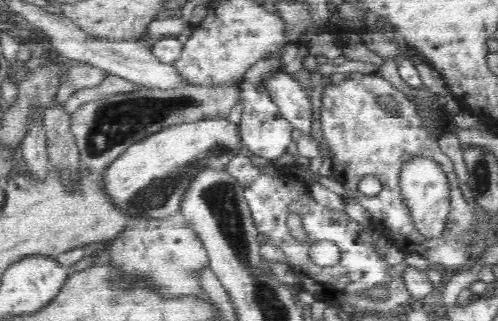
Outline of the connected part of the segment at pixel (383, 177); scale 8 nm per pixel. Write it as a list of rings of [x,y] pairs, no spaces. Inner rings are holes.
[[[301,42],[286,45],[280,60],[280,69],[290,75],[295,75],[294,79],[298,80],[299,87],[303,88],[307,99],[315,103],[314,119],[318,119],[318,127],[322,128],[324,141],[332,152],[331,177],[344,185],[350,199],[356,199],[358,205],[370,213],[369,226],[376,234],[382,233],[390,245],[400,247],[405,252],[418,253],[443,272],[467,266],[471,262],[469,249],[472,235],[474,235],[473,227],[477,221],[477,208],[469,204],[462,196],[455,164],[448,155],[440,150],[437,139],[434,139],[433,134],[426,129],[418,113],[417,105],[377,73],[362,75],[362,73],[354,72],[348,79],[342,79],[340,83],[322,83],[318,86],[320,84],[318,79],[314,79],[310,70],[302,66],[302,56]],[[382,94],[393,96],[398,102],[396,115],[392,115],[390,110],[378,103],[377,98]],[[416,158],[436,161],[448,175],[447,179],[450,179],[452,213],[447,222],[448,227],[441,237],[427,238],[414,228],[413,217],[411,217],[413,213],[410,213],[404,195],[401,194],[399,182],[401,171],[406,164]],[[366,175],[373,175],[381,181],[382,189],[378,195],[366,196],[358,191],[358,185]]]

